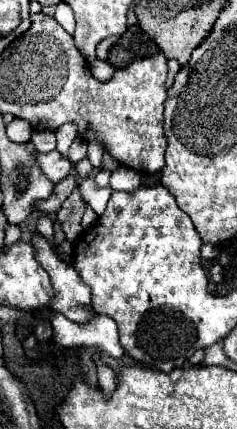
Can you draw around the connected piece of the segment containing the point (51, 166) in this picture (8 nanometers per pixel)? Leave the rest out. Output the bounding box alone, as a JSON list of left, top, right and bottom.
[36,150,72,184]

